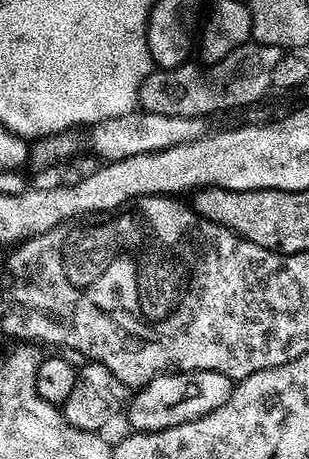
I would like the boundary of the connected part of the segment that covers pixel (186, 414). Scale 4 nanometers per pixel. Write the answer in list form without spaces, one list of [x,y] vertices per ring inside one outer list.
[[[170,372],[155,376],[144,388],[137,388],[131,393],[132,401],[128,404],[129,429],[138,432],[157,432],[182,422],[194,422],[222,406],[230,398],[234,382],[226,374],[217,372]]]

